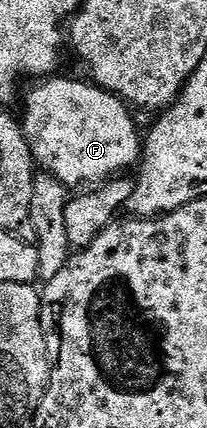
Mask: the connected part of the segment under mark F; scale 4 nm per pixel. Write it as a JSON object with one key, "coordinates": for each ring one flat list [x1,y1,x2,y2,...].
{"coordinates":[[58,77,31,85,34,87,27,92,26,107,20,113,22,134,35,163,66,188,85,182,102,184,130,165,131,169,140,158,140,134,138,138,127,103,89,81]]}

